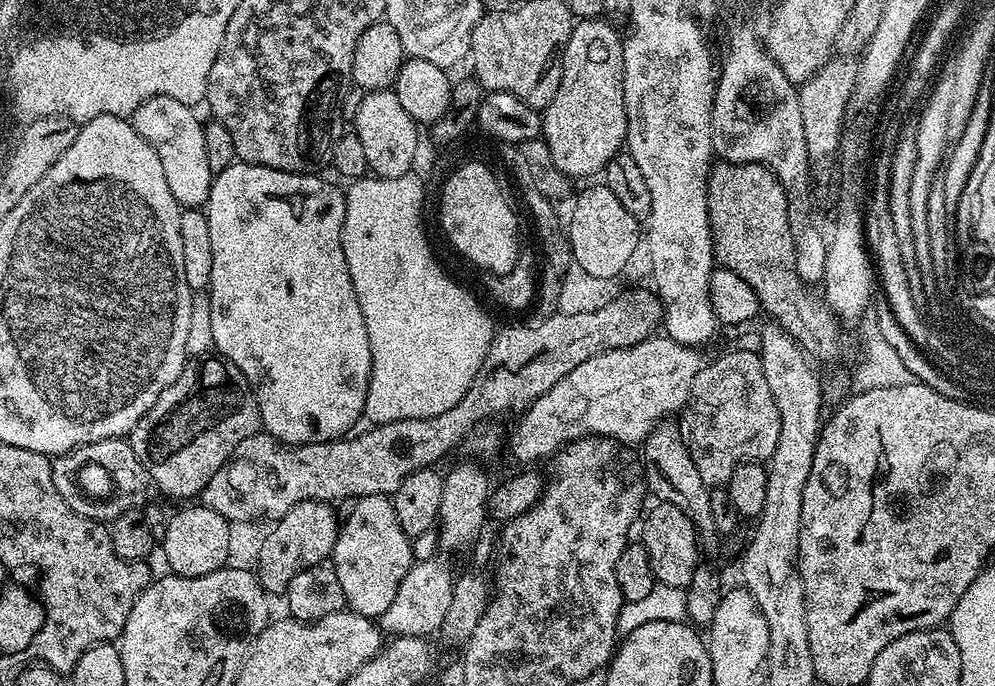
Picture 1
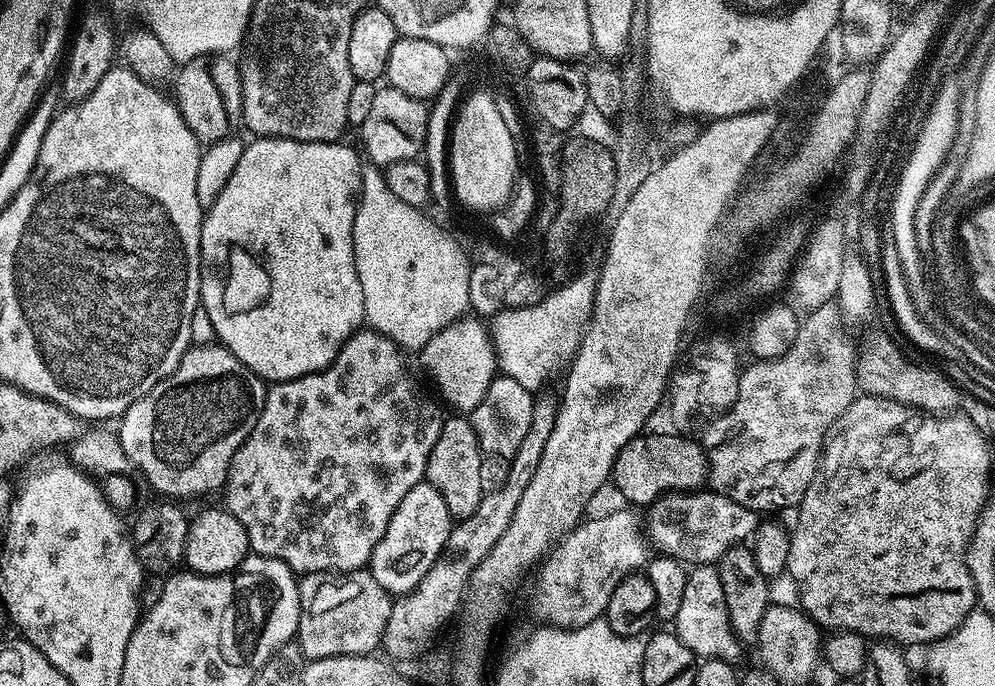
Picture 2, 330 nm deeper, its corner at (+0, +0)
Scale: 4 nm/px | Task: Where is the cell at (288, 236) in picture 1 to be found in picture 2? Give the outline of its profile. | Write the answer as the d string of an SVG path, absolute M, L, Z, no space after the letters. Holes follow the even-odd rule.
M256 138L245 147L230 182L222 186L222 194L205 211L202 238L200 239L200 302L214 322L216 340L229 352L233 352L252 373L265 382L279 382L302 378L324 369L340 351L352 333L365 323L362 282L358 282L358 270L354 262L354 218L360 191L362 156L345 142L302 142L279 138Z

